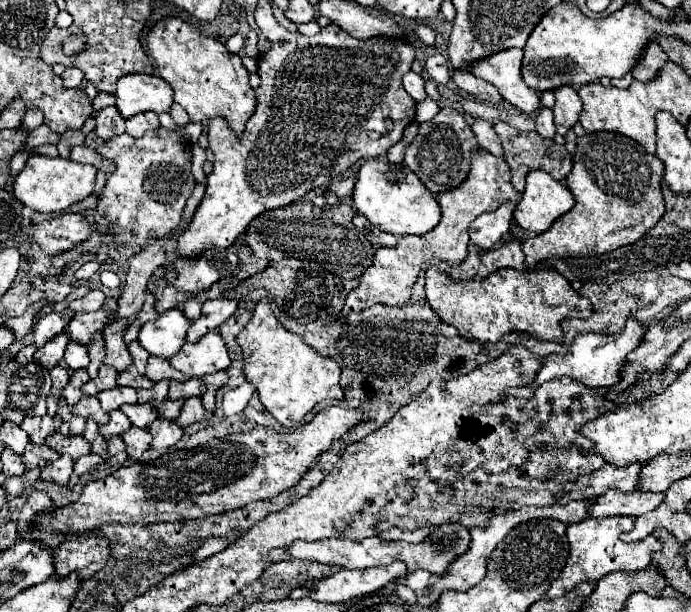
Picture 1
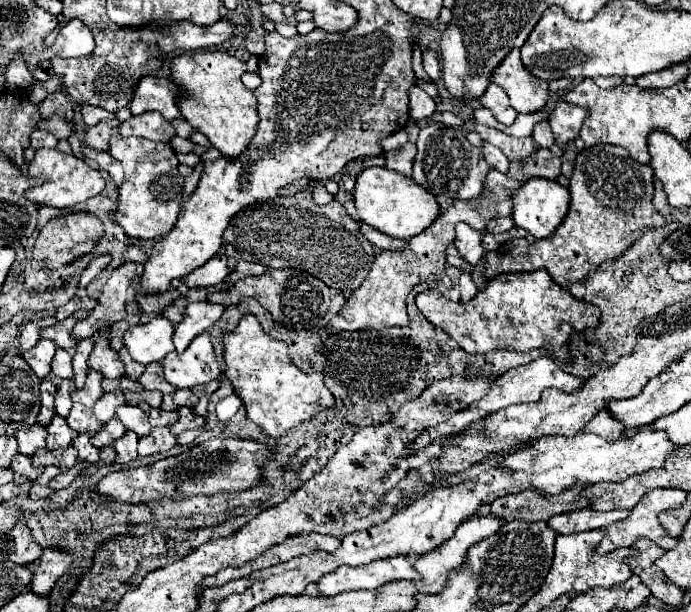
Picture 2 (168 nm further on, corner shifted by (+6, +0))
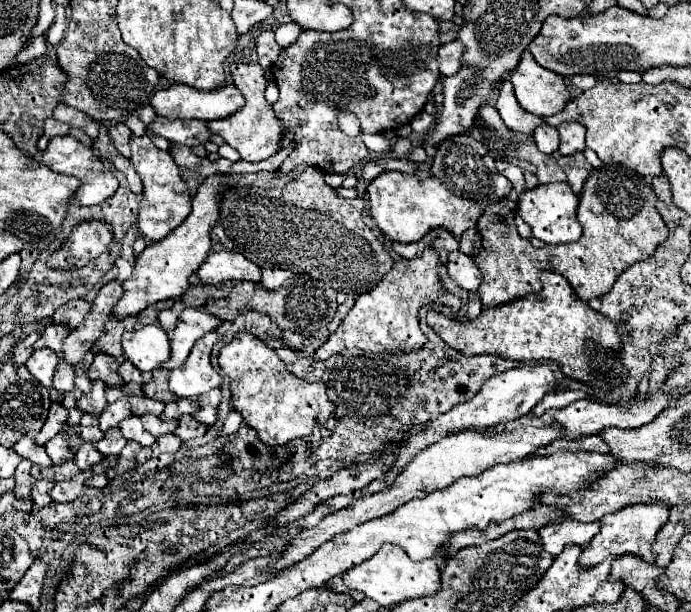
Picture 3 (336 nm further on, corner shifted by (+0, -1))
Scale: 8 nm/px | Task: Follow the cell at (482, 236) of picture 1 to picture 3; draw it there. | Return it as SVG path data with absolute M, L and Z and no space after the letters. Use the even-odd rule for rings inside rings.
M453 251L449 255L449 275L455 283L467 291L477 291L481 285L481 271L475 267L475 259L463 251Z

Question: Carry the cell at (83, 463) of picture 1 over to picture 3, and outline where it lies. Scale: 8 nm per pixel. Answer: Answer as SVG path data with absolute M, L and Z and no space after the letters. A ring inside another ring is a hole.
M92 469L77 473L75 479L67 479L67 481L63 481L63 483L55 483L55 487L51 489L53 501L57 501L57 503L73 501L73 499L79 495L79 491L83 489L86 480L91 476L93 476Z

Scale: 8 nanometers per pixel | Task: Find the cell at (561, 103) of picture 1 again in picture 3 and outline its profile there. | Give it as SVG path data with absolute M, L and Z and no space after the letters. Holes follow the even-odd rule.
M561 123L557 127L559 135L561 135L561 147L559 151L563 155L573 155L575 151L583 151L585 149L585 127L581 123Z

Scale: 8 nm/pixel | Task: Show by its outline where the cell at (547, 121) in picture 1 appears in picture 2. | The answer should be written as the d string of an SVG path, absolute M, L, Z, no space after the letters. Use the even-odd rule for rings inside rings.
M547 120L535 124L535 130L533 130L533 136L531 136L531 138L533 138L535 144L541 146L541 148L551 148L553 142L555 142L555 140L553 140L553 132L551 132Z

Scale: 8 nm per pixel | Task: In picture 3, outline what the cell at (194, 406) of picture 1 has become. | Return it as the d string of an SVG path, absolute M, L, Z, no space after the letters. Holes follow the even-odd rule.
M183 415L181 419L179 419L179 427L177 427L177 431L175 431L175 435L181 439L181 441L189 441L189 439L193 439L193 437L203 437L205 433L207 433L207 425L203 425L203 423L199 423L193 415Z

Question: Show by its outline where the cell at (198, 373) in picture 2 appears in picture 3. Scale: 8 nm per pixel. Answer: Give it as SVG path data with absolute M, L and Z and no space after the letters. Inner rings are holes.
M215 331L203 335L203 339L195 343L191 355L187 357L187 363L171 371L171 377L169 377L171 393L175 393L177 397L197 399L199 395L221 385L223 377L211 367L211 361L209 361L215 341L217 341Z

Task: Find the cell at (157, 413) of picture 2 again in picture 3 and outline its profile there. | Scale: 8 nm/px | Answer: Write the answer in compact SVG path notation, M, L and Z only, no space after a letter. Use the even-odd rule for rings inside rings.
M145 413L145 415L141 417L141 421L143 421L143 427L145 427L147 431L151 431L155 437L159 437L159 435L163 435L163 433L173 433L175 427L179 425L177 419L167 419L167 421L163 421L163 419L159 419L159 417L151 415L151 413Z

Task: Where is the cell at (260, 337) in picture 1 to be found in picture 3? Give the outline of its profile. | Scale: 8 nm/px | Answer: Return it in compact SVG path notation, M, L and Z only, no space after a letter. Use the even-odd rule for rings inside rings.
M239 333L235 339L221 347L219 367L231 379L233 407L239 411L249 427L253 427L261 441L267 445L285 445L291 439L305 437L315 425L323 425L333 407L325 393L325 383L307 383L287 371L275 349L251 333Z

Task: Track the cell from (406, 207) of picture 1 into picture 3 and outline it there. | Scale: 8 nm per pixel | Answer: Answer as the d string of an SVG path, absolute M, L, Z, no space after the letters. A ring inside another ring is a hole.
M385 171L377 175L369 183L367 195L369 195L369 213L375 219L377 227L391 241L399 243L415 243L435 227L445 227L459 237L463 231L477 227L477 221L483 215L483 209L477 203L453 195L439 179L421 181L415 175L399 171Z

